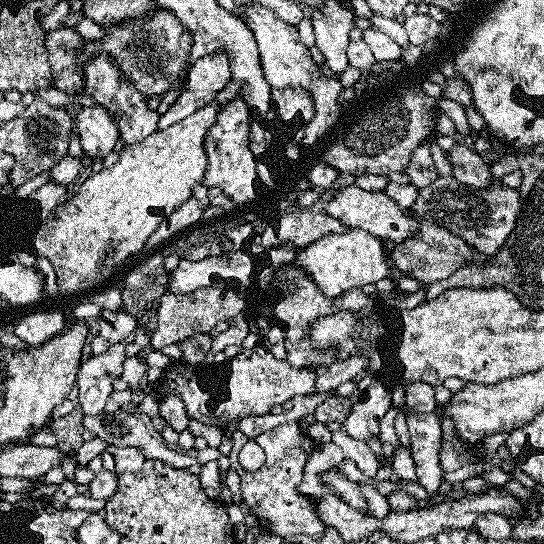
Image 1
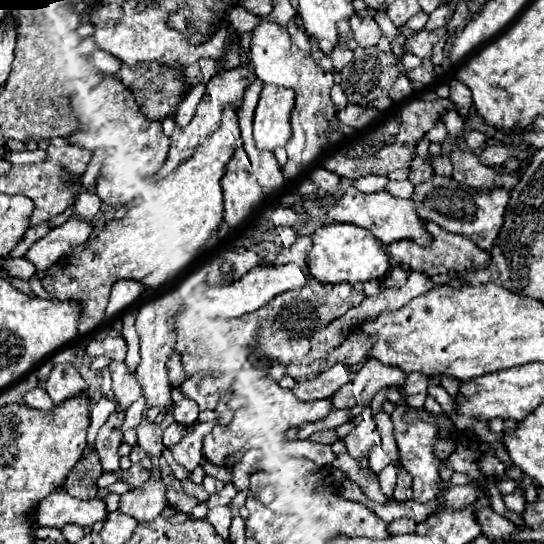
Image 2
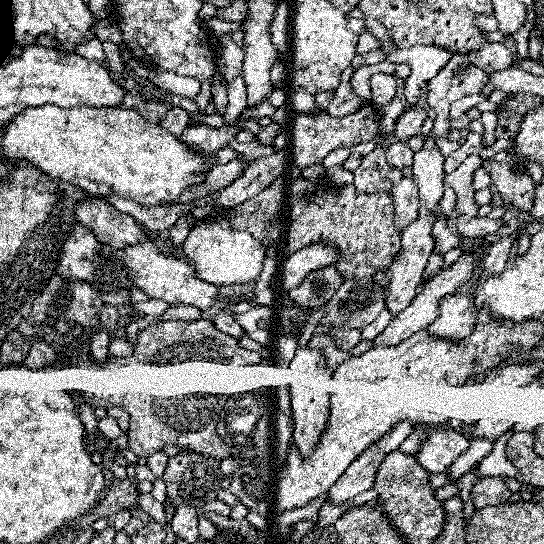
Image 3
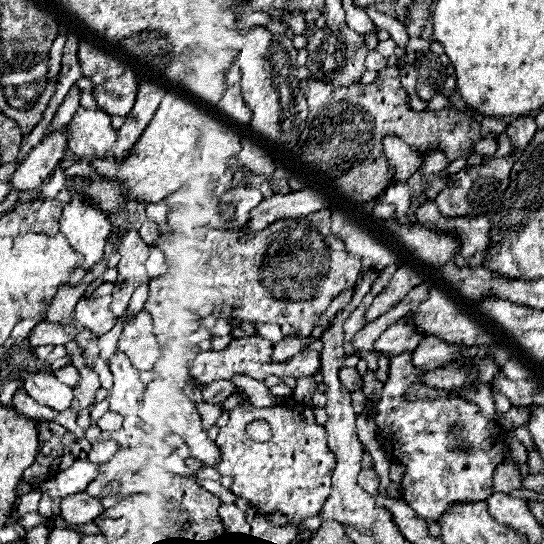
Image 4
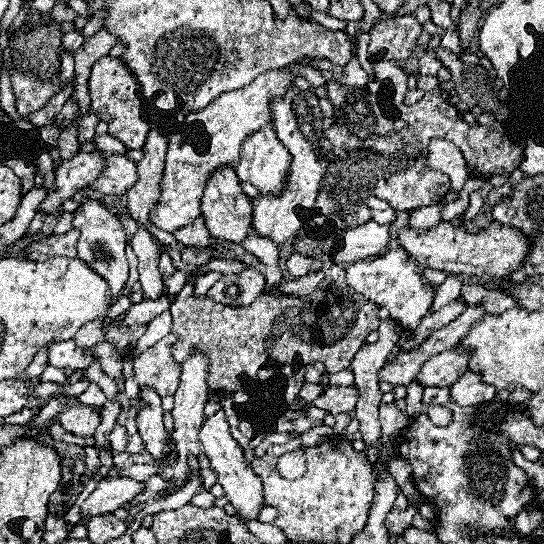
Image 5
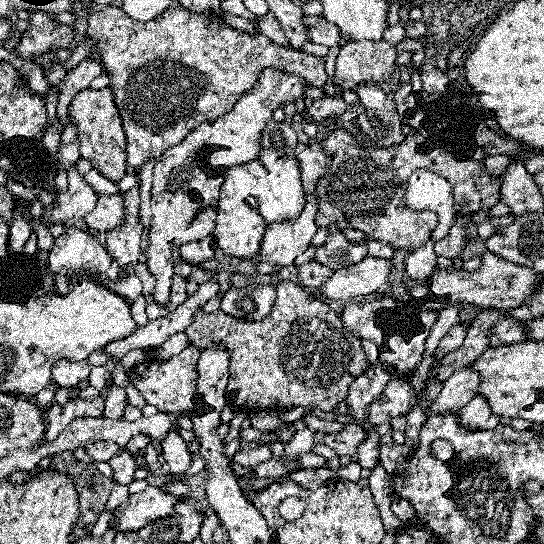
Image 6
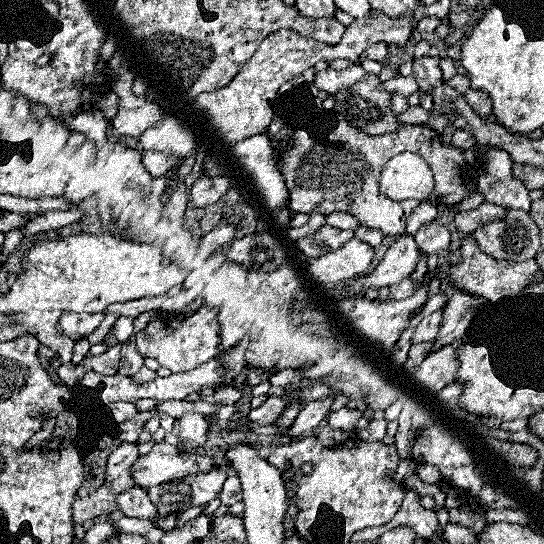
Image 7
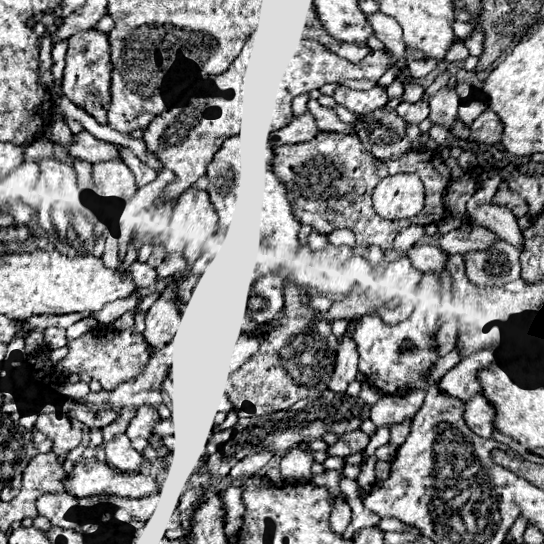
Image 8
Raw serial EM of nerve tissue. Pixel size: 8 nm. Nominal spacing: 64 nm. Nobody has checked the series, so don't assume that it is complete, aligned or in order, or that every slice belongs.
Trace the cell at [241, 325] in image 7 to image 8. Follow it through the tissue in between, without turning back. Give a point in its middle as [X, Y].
[161, 323]

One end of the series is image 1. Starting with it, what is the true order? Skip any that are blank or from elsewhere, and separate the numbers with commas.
1, 2, 3, 4, 5, 6, 7, 8

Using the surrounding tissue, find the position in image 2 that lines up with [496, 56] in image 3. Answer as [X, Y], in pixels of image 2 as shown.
[114, 532]

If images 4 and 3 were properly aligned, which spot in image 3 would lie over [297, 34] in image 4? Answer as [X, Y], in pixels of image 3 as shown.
[230, 505]

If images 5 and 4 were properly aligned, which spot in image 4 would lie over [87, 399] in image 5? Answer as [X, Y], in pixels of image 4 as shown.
[62, 376]

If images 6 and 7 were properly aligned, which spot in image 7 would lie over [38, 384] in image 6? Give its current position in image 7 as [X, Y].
[52, 341]

